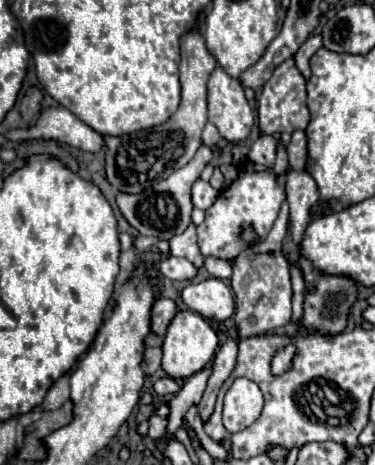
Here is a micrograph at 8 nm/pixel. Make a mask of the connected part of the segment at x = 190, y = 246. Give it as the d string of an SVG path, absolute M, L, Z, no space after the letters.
M192 222L188 226L188 230L184 230L184 234L178 234L176 238L170 238L168 242L170 242L170 254L172 256L186 258L196 268L202 268L204 266L204 256L200 254L198 244L196 244L196 226Z

